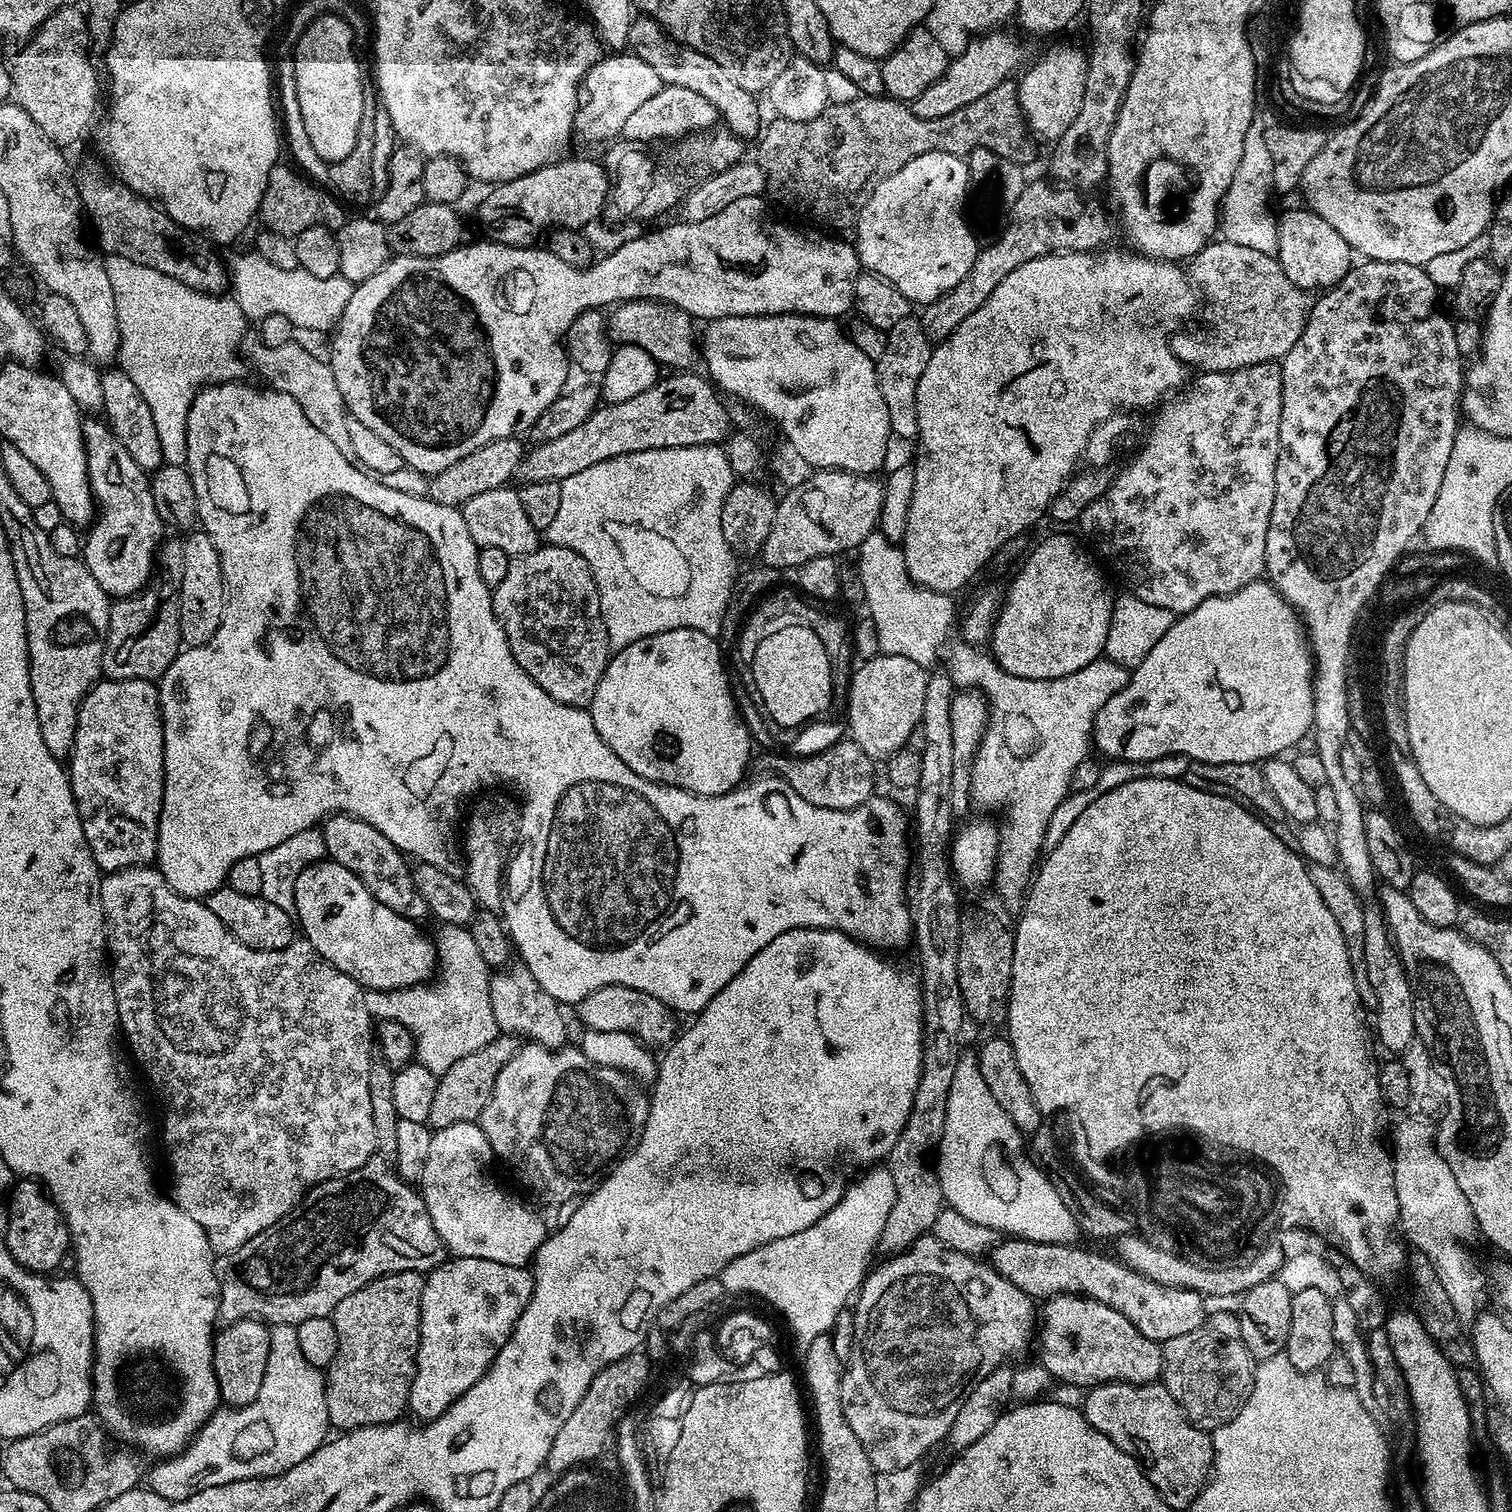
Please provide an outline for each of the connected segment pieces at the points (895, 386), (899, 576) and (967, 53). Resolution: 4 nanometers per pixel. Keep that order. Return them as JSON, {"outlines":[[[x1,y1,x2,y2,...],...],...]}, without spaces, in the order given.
{"outlines":[[[908,315,897,322,886,332,886,350,882,350,882,358,876,361,876,377,882,390,882,398,888,407,888,417,892,427,892,436,901,436,904,440,915,441,918,436,918,378,922,378,922,370,926,370,926,362,930,362,933,345,924,333,919,319]],[[877,530,861,542,858,549,860,580,864,584,863,603,868,603,867,615,874,622,881,638,900,636,904,644,924,644,932,652,948,636,948,627,956,614,953,597,947,592,921,588,910,578,904,561,904,549,899,543,891,544]],[[994,30,973,37,966,50,962,54,951,57,948,62,947,73,930,86,930,90,922,90,918,98,911,101,910,107,918,118,946,118,946,114,954,114,962,106,969,102,974,102,982,94,989,93,994,86,998,86,1002,81,1011,79,1013,74,1024,60,1023,50,1016,44,1015,40]]]}

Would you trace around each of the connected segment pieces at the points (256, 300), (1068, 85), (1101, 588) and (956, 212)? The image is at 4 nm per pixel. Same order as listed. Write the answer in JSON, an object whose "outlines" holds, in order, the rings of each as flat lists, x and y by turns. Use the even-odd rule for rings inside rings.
{"outlines":[[[248,250,241,256,230,260,230,292,242,306,242,314,249,321,259,322,270,314,282,314,297,329,309,328,312,332,331,333,339,324,346,310,346,302,350,302,354,285,344,276,330,278,314,278,314,274,306,274,306,270,282,270,271,262,266,262,255,250]],[[1056,44,1048,49,1044,57,1018,80,1020,105,1028,131,1040,140,1054,142,1074,122,1082,106,1082,94,1086,94,1086,70,1088,58,1085,49,1072,44]],[[1064,532,1058,533,1057,536,1048,536,1031,552,1032,549,1023,557,1024,565,1017,570,1016,577,1009,582,1008,593,1002,596,1002,603,996,614,996,622,992,626,990,655,998,667,1006,670,1006,674,1014,674,1018,678,1030,678,1031,680,1053,680,1062,678,1066,674,1074,674,1074,670,1082,670,1082,666,1090,666,1090,662,1101,659,1107,646,1107,632,1110,630,1114,596,1108,593,1108,584,1104,581,1099,566,1088,557,1087,550,1074,537,1067,536]],[[927,152,906,162,902,170,887,176,873,190,856,219,854,247,861,269,876,272,894,282,894,286,898,286,913,305,933,304,938,297,946,294,946,290,958,286,958,282,970,274,970,266,974,266,978,251,977,233,974,228,972,233,967,218,960,213,968,196,970,200,970,173,965,157,949,152]]]}

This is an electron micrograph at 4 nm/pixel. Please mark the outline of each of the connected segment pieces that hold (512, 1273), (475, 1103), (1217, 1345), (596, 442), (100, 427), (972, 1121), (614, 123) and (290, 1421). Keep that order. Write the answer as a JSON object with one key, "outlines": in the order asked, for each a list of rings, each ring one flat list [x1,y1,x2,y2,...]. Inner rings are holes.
{"outlines":[[[457,1256,445,1259,427,1273,420,1303,416,1373,407,1411,413,1412,420,1422,437,1420,454,1401,462,1398,486,1374,531,1297,532,1273,527,1267]],[[507,1034,497,1035,482,1050,474,1050,474,1054,466,1054,459,1062,454,1062,450,1070,436,1081,436,1094,434,1103,430,1108,428,1124,433,1129,454,1126,458,1122,479,1121,482,1110,486,1110,486,1102,490,1102,498,1072,510,1062,516,1053,518,1044,513,1037]],[[1235,1311,1205,1315,1198,1330,1163,1341,1164,1371,1162,1383,1193,1421,1232,1419,1252,1389,1254,1361,1242,1342,1240,1317]],[[680,370,675,374,668,374,672,376,660,378,656,381,656,384,650,386,648,390,642,391,642,394,637,394,634,398,628,398,624,402,618,402,617,404,607,404,600,406,595,412,590,415,586,422,580,426,575,427,574,430,569,430,566,434,562,434,558,438,550,438,549,440,539,441,535,446,536,449,529,451,525,459,520,461,520,470,518,473,519,479,524,484,533,484,534,482,546,482,547,480,558,480,562,481,566,478,570,478,570,474,578,474,581,470,590,470,590,466,594,466,598,462,606,462,610,458,615,456,625,456,631,452,641,452,642,450,654,450,655,448,673,448,674,446,698,446,699,444,720,444,721,441,729,435,730,428,728,428,728,412,724,409,724,404,721,393,714,387,711,379,705,378,703,380,700,376,695,376,695,371,692,370]],[[103,419,83,421,84,426,84,453,88,459,88,481,92,484,92,495,96,497,98,515,94,523,87,529,82,540,82,559,84,565,94,574,98,586,109,598,132,596,142,591,153,579,152,563,155,565,158,560,160,545,165,539,166,525,160,517,154,504,154,494,149,477,143,468,126,454,126,446,118,442,118,438,112,433,111,428]],[[961,1055,954,1066,954,1082,950,1082,950,1094,946,1098,946,1126,942,1130,934,1167,945,1205,978,1226,991,1228,996,1234,1008,1238,1043,1244,1075,1245,1079,1241,1076,1239,1082,1236,1076,1215,1069,1210,1061,1192,1048,1181,1046,1173,1030,1155,1025,1133,1010,1122,1006,1110,998,1106,998,1098,990,1094,990,1086,986,1086,986,1078,982,1078,980,1061,975,1055]],[[608,54,600,59,584,76,582,103,576,114,575,131,584,140,612,142,623,133,626,118,654,98,662,87,658,73,642,58,631,54],[612,55,612,56,608,56]],[[302,1362,296,1370,266,1372,258,1398,228,1413,217,1411,183,1452,164,1464,164,1488,167,1500,183,1500,184,1476,197,1476,200,1488,222,1486,235,1480,254,1480,258,1476,277,1476,302,1458,314,1454,330,1436,324,1397,325,1373]]]}

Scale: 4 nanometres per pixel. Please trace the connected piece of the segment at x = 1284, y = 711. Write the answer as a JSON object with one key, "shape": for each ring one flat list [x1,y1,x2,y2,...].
{"shape":[[1261,578,1252,584,1240,588,1229,596,1215,596,1206,598,1194,610,1177,615,1172,625,1154,648,1142,658,1139,665,1133,667,1130,672,1128,685,1102,710,1098,710,1096,721,1092,727,1092,744,1108,756,1109,761,1124,761,1130,764,1147,765,1147,760,1160,760,1163,756,1189,756,1189,761,1198,764,1225,764,1226,762,1246,762,1256,764,1270,760,1281,755,1283,748,1295,749,1297,742,1303,736,1309,735,1312,728,1312,715,1314,714,1314,698,1312,697,1312,682,1314,679,1314,661,1310,651,1309,641,1302,631,1302,620,1295,608,1276,591,1276,587,1267,579]]}

